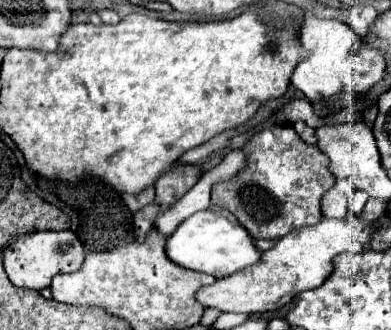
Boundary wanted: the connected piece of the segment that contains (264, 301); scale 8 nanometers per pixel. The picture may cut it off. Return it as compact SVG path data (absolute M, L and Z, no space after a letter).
M354 215L346 219L322 219L314 227L302 227L282 237L272 249L262 253L260 263L250 265L230 277L218 279L208 287L198 289L196 299L204 307L232 313L266 313L290 303L298 293L320 287L332 273L332 259L340 253L360 253L370 247L374 223L360 221Z

